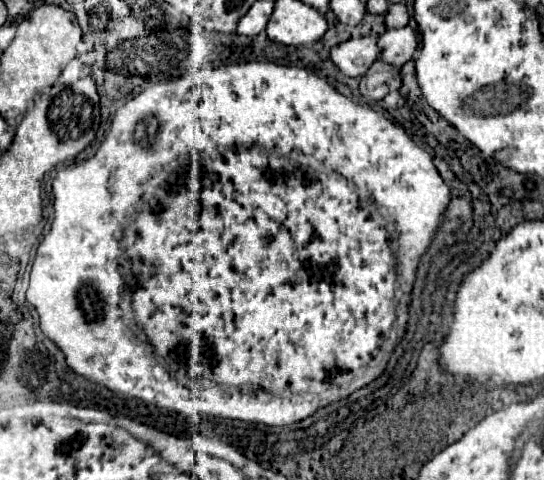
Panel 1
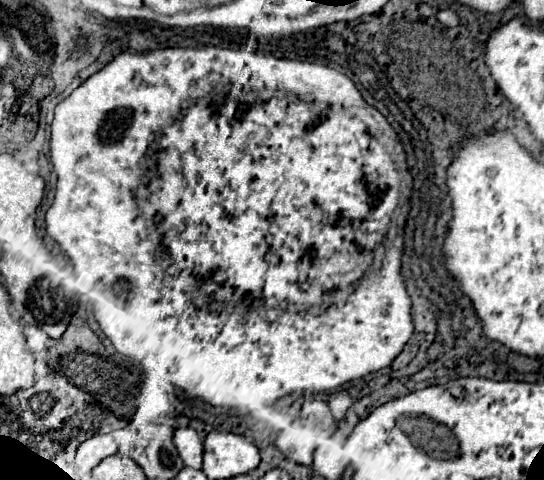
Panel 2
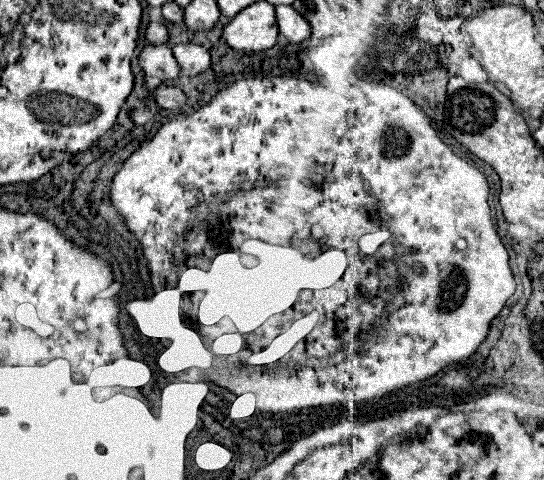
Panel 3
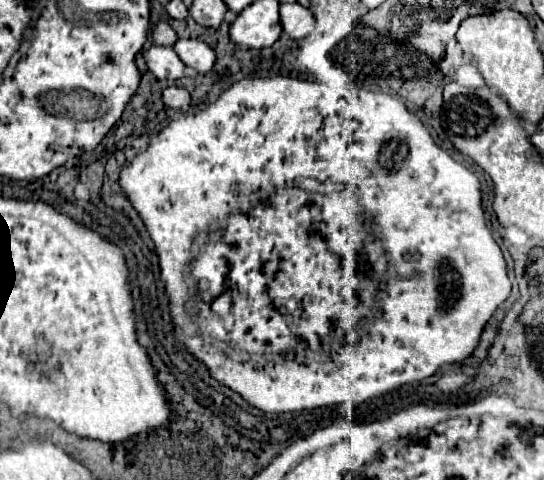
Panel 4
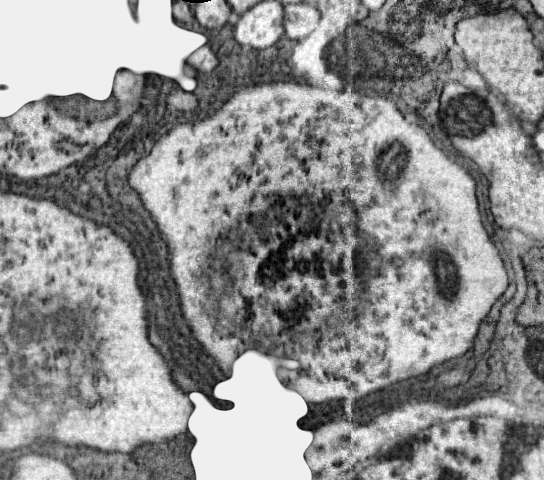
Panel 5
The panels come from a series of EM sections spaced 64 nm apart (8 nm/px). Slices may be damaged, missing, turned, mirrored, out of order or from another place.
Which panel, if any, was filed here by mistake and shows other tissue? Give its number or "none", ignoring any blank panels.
none

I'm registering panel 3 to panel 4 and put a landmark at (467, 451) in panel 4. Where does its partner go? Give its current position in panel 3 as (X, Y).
(469, 446)

